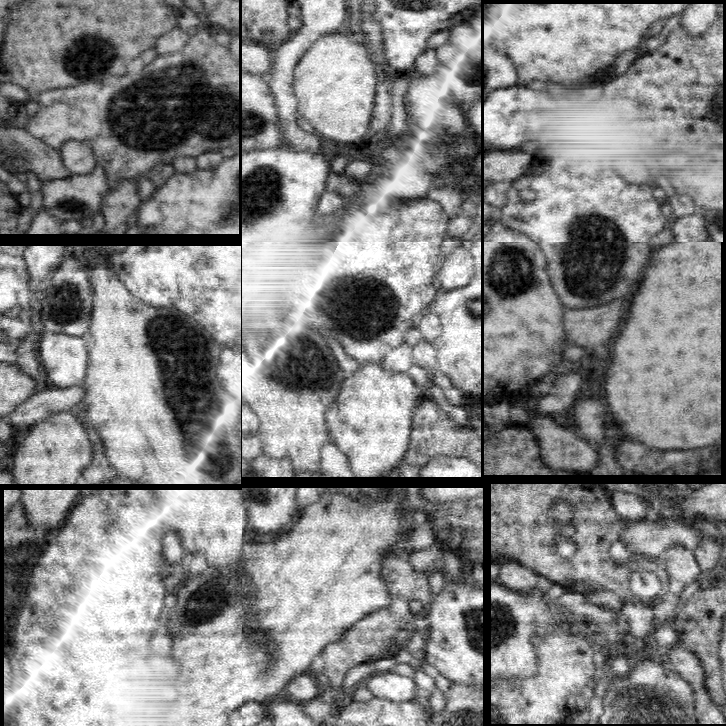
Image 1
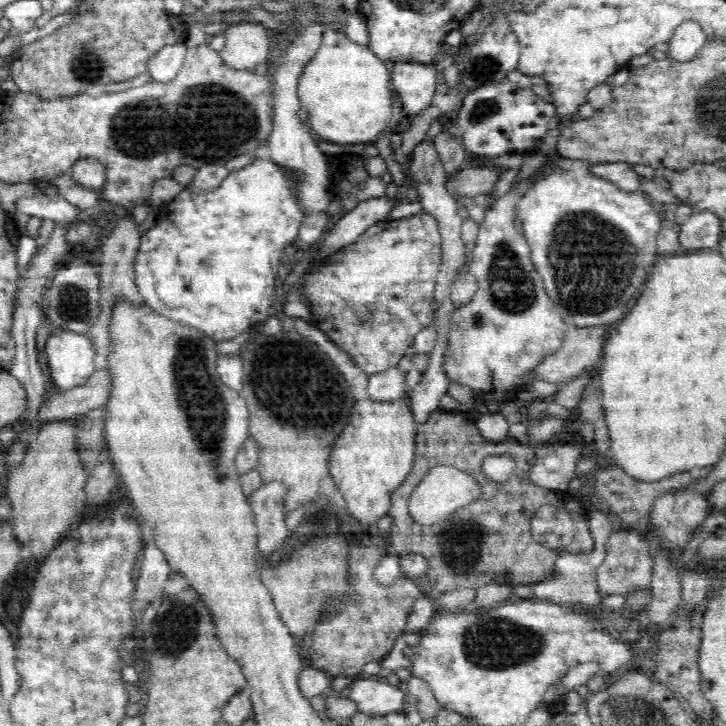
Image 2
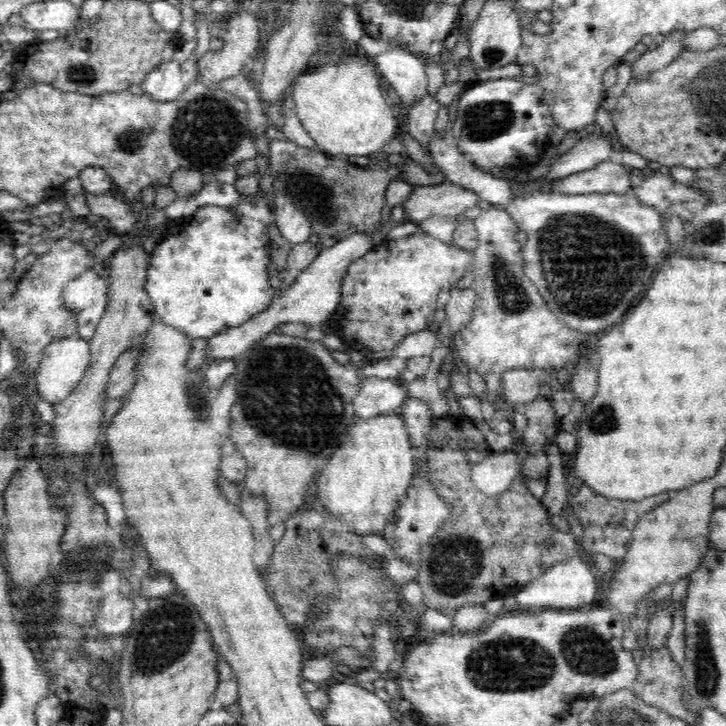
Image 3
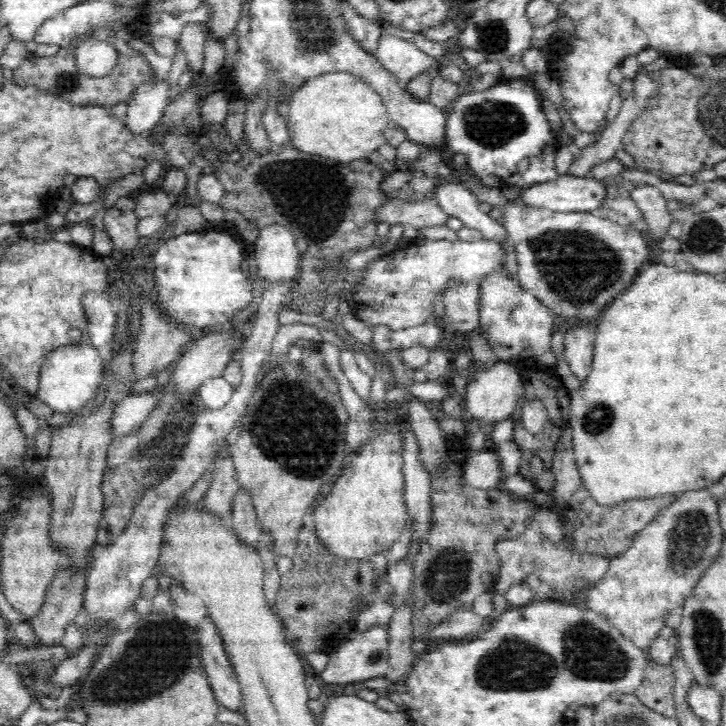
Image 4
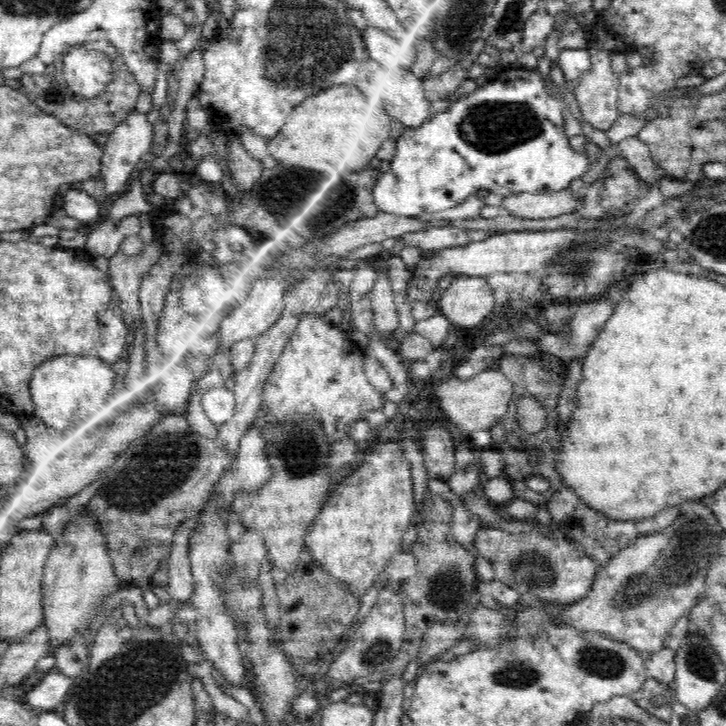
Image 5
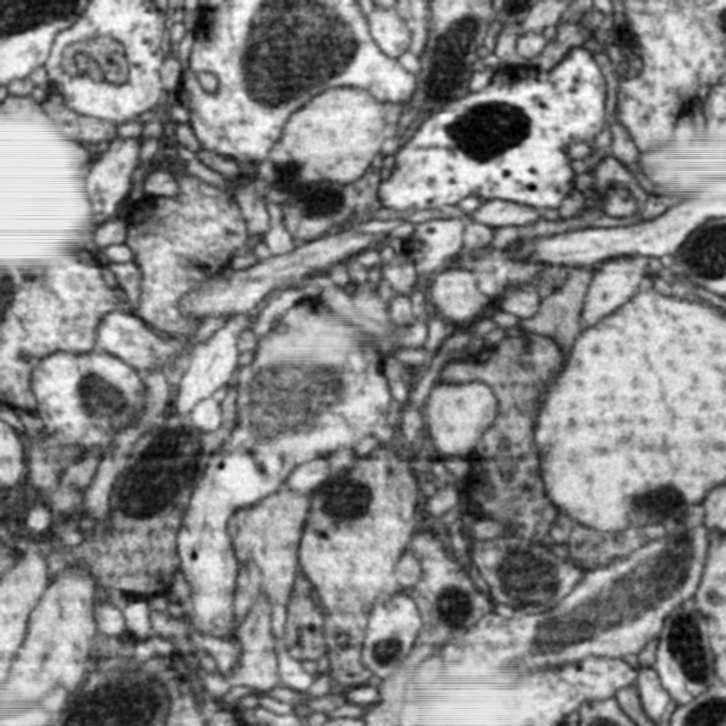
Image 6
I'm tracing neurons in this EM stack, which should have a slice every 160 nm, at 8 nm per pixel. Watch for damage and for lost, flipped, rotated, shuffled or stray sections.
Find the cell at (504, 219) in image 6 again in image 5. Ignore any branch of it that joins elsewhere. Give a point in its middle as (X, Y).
(548, 206)

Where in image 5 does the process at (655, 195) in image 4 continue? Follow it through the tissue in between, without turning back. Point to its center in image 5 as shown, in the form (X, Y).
(638, 155)

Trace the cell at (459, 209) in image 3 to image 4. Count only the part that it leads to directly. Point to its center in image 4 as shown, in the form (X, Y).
(428, 213)

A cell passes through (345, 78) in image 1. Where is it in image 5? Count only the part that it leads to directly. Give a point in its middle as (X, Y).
(338, 133)

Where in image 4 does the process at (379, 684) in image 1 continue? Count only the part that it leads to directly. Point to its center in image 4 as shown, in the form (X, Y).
(351, 719)

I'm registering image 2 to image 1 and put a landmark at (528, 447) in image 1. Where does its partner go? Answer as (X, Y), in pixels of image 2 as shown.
(531, 460)

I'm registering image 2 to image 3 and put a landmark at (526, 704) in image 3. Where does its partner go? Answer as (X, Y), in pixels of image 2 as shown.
(528, 695)

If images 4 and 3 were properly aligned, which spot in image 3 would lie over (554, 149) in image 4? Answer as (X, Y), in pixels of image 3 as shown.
(555, 147)

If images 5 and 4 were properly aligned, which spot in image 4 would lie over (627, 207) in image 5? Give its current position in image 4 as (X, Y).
(623, 211)

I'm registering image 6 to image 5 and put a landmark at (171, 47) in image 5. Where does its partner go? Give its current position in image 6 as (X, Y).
(170, 43)

